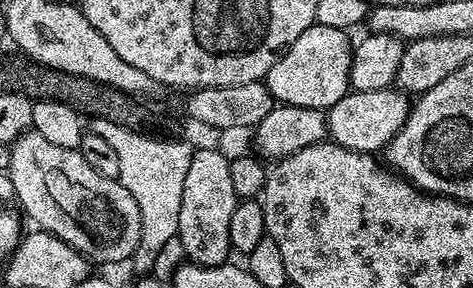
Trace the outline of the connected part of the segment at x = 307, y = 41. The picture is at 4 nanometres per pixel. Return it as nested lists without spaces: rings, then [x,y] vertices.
[[[310,25],[297,43],[293,43],[269,67],[265,83],[276,102],[293,107],[313,107],[329,110],[351,89],[351,55],[353,41],[348,34],[337,27]]]

